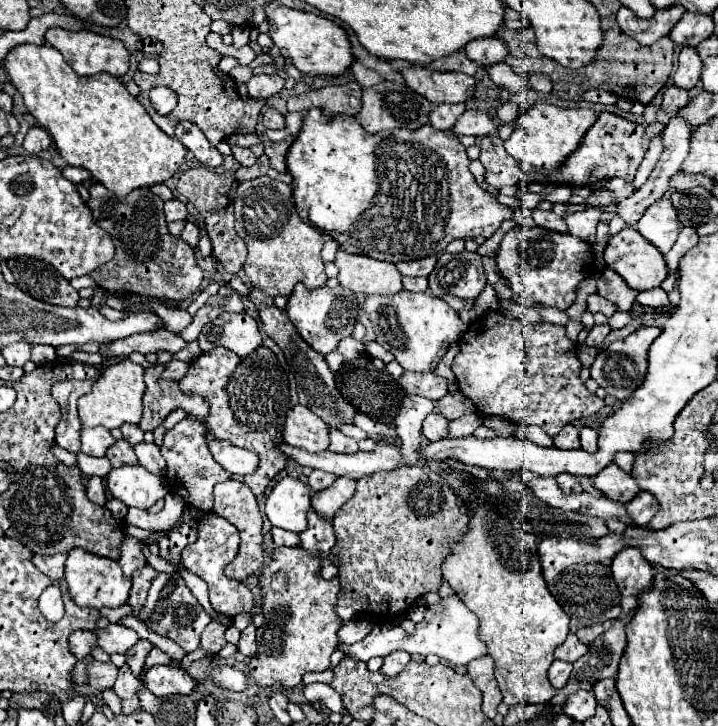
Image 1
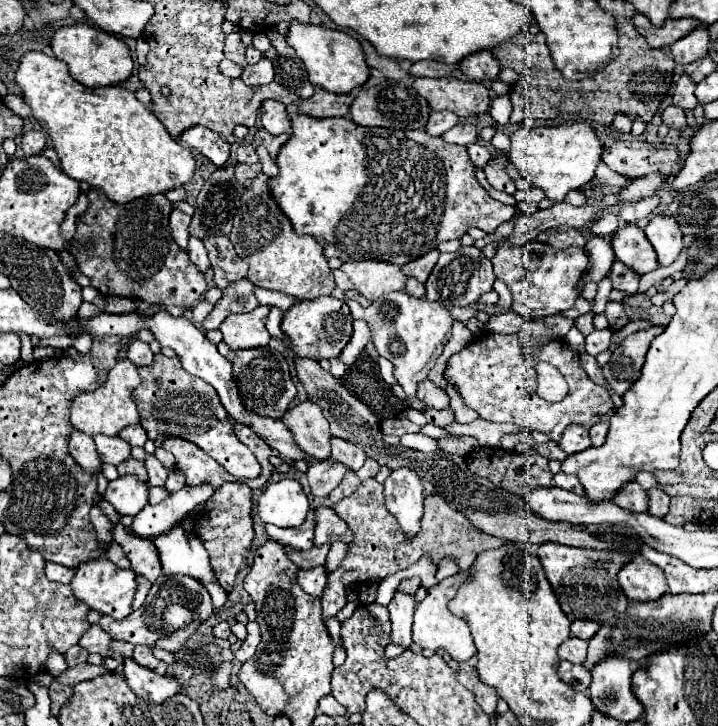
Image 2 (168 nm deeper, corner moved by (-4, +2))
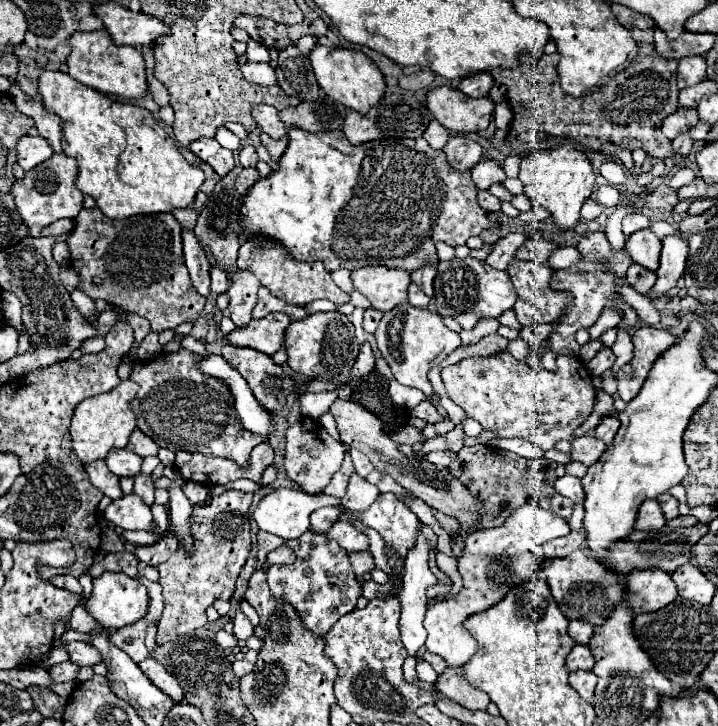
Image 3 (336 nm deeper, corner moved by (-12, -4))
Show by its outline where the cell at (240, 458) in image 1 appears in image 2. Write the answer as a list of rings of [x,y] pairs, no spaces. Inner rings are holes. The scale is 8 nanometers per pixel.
[[[164,354],[154,356],[154,364],[138,368],[142,384],[134,390],[134,400],[140,410],[140,424],[144,426],[150,440],[156,440],[158,436],[180,436],[196,446],[200,446],[206,454],[210,454],[218,464],[222,464],[232,476],[240,480],[256,478],[260,476],[262,466],[258,464],[256,456],[244,446],[228,422],[228,414],[216,394],[216,390],[196,378],[194,374],[188,374],[178,358],[166,358]],[[156,378],[160,378],[160,386],[156,386]]]

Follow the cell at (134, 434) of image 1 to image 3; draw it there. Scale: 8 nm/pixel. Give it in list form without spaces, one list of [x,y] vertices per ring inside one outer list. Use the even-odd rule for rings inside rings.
[[[134,430],[134,432],[132,432],[126,448],[132,450],[132,452],[136,452],[136,454],[140,454],[142,458],[152,456],[152,454],[158,454],[158,450],[160,450],[160,448],[156,446],[156,442],[154,442],[152,438],[148,438],[148,436],[146,436],[144,432],[140,432],[140,430]]]

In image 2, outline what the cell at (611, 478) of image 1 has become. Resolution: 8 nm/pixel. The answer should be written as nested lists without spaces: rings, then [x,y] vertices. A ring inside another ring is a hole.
[[[632,480],[632,482],[628,482],[628,486],[622,486],[616,492],[614,502],[620,508],[626,508],[630,512],[646,512],[646,508],[648,508],[648,494],[636,480]]]

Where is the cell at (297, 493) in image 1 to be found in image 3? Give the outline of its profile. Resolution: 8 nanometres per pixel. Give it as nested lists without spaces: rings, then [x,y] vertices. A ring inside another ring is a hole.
[[[274,488],[272,492],[268,492],[258,506],[252,512],[252,518],[256,520],[258,528],[264,532],[270,532],[274,536],[280,536],[284,540],[292,540],[292,538],[300,538],[308,528],[310,528],[310,514],[320,508],[320,506],[336,506],[340,504],[340,499],[334,498],[326,494],[320,496],[308,496],[300,490],[294,488]]]

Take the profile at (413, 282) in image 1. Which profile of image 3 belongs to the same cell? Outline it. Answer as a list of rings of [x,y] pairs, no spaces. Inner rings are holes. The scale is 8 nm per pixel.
[[[410,284],[410,288],[408,288],[408,304],[416,306],[416,308],[428,308],[428,302],[430,302],[430,298],[416,284]]]

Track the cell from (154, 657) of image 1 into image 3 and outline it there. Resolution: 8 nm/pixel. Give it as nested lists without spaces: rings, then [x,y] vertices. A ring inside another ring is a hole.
[[[226,490],[220,496],[214,496],[206,504],[192,508],[192,554],[184,552],[180,544],[176,552],[158,566],[160,584],[164,588],[164,612],[158,622],[156,642],[164,644],[182,634],[192,632],[194,628],[204,626],[206,608],[214,600],[230,600],[236,588],[236,578],[250,552],[250,522],[248,508],[252,504],[250,492]]]

